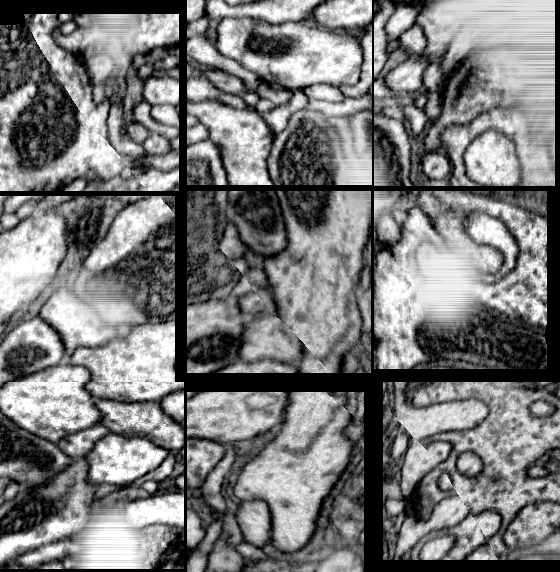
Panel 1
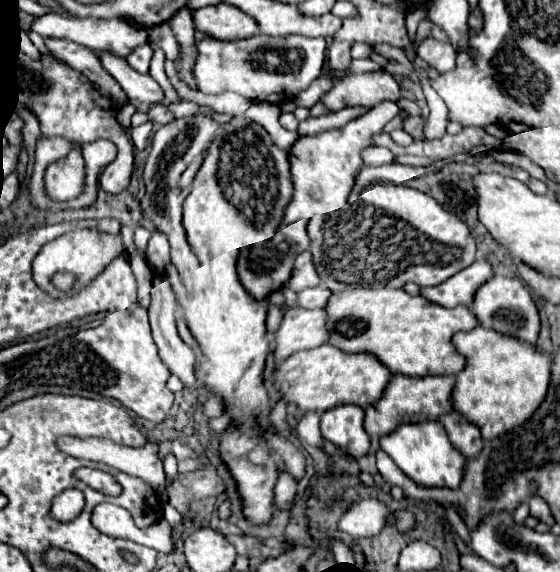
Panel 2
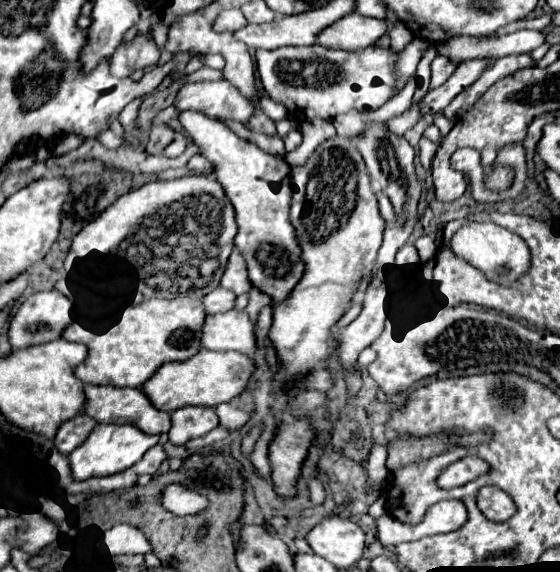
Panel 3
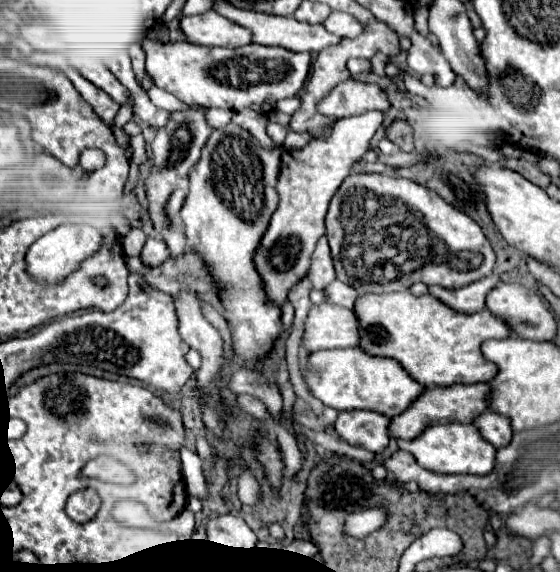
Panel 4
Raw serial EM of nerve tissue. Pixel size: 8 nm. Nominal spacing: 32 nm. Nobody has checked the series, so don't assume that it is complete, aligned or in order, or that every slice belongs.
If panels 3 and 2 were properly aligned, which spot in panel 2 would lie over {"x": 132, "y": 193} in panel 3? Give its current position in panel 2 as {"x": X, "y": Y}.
{"x": 411, "y": 192}

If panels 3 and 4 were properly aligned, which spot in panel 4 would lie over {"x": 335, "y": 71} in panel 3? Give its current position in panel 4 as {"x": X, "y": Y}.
{"x": 226, "y": 69}

